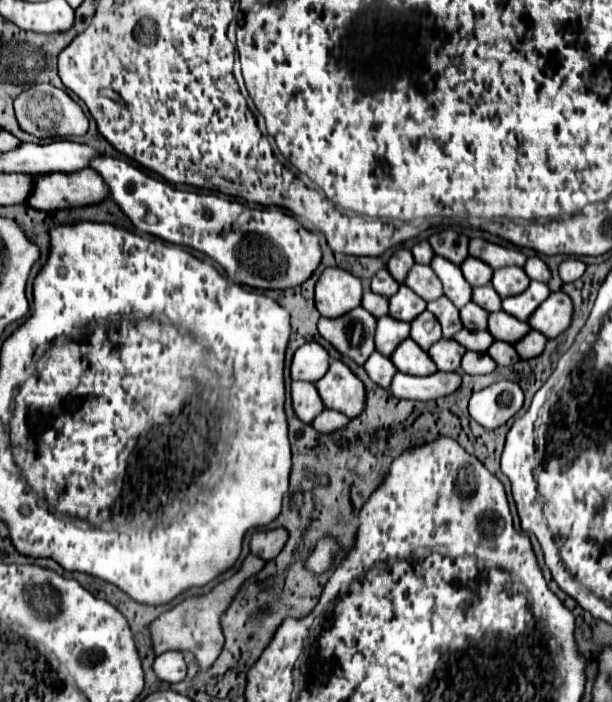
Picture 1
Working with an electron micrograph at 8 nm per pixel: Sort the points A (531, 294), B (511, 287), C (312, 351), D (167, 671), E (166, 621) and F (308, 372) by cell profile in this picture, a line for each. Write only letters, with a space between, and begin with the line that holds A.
A
B
C F
D
E

